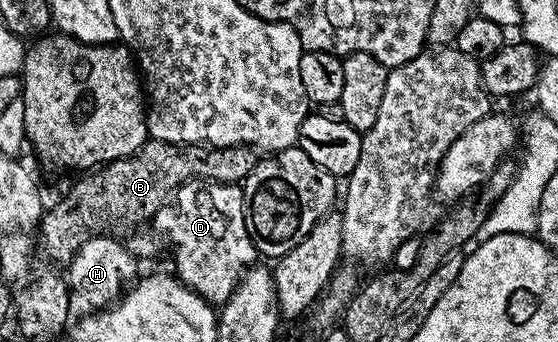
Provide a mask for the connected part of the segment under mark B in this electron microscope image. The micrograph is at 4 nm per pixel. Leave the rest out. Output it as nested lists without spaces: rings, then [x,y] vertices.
[[[148,139],[131,156],[124,159],[111,160],[90,174],[83,174],[79,181],[68,190],[55,205],[44,211],[41,221],[43,237],[37,240],[37,248],[55,264],[66,266],[77,254],[77,250],[93,234],[102,233],[110,224],[143,224],[150,221],[160,209],[172,199],[176,189],[190,180],[209,180],[216,184],[239,184],[255,168],[257,156],[252,149],[212,148],[210,144],[174,144],[164,140]]]

